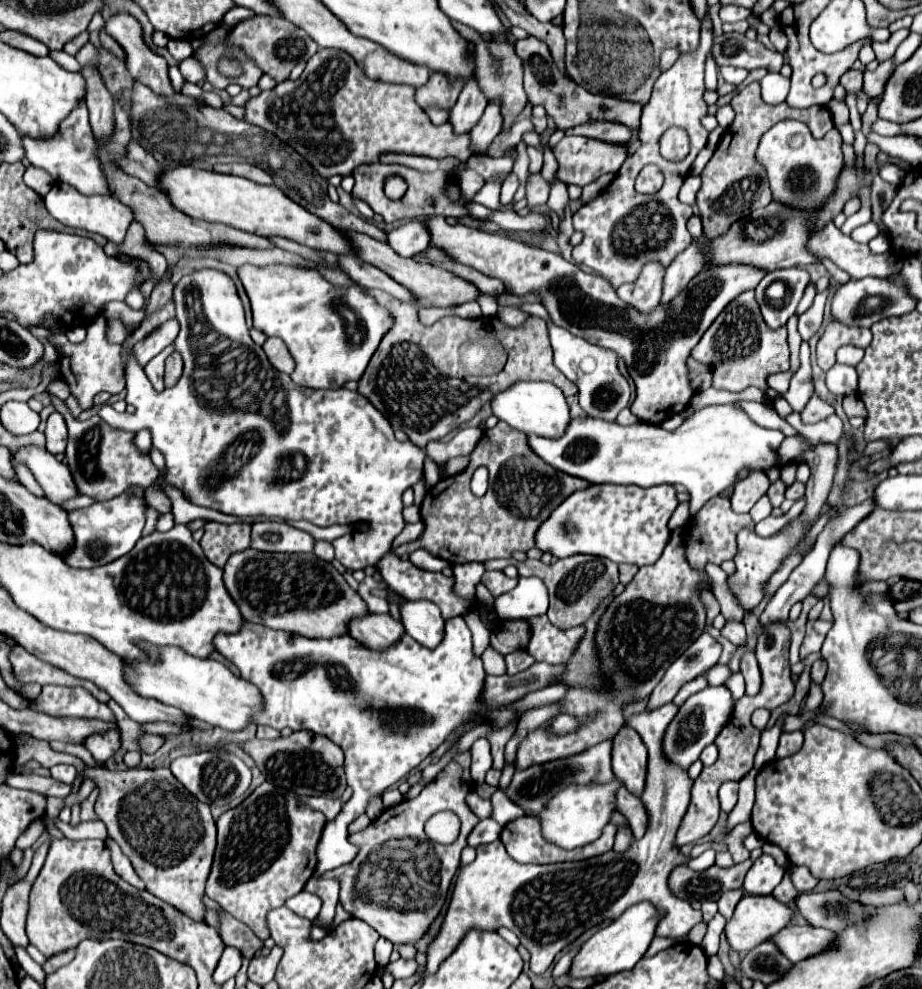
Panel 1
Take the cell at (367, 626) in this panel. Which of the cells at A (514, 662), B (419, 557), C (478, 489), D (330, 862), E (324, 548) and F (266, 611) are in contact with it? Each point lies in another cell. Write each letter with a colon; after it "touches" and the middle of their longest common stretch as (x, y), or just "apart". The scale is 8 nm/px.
A: apart
B: apart
C: apart
D: touches (373, 648)
E: apart
F: touches (354, 618)

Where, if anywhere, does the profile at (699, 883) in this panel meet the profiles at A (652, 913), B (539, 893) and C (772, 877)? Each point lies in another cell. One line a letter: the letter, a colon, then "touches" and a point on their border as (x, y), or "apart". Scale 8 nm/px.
A: apart
B: touches (669, 887)
C: touches (747, 872)

